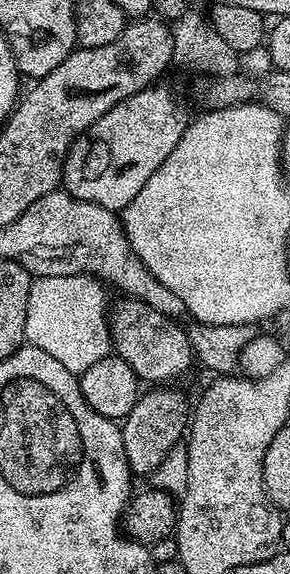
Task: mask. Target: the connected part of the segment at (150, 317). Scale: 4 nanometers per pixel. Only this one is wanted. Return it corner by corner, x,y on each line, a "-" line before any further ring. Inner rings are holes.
119,299
109,309
109,324
114,352
139,376
140,382
175,383
182,373
187,373
193,364
193,352
184,326
178,320
167,318
162,313
141,301

